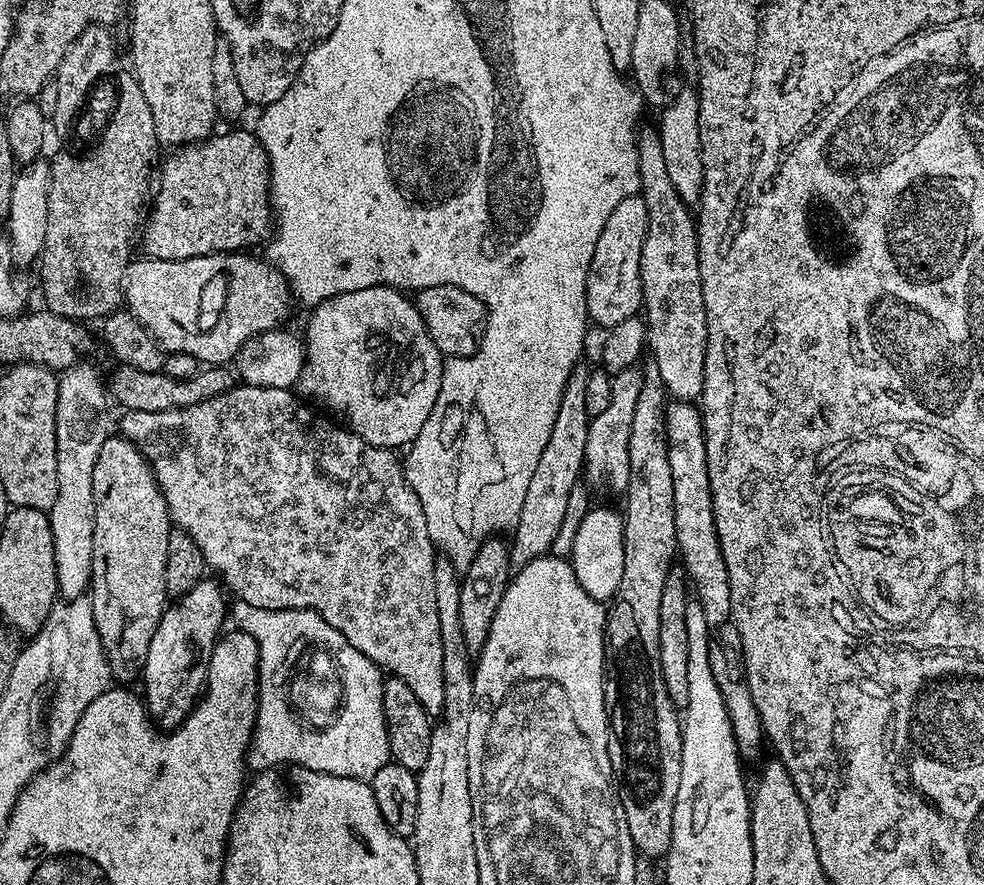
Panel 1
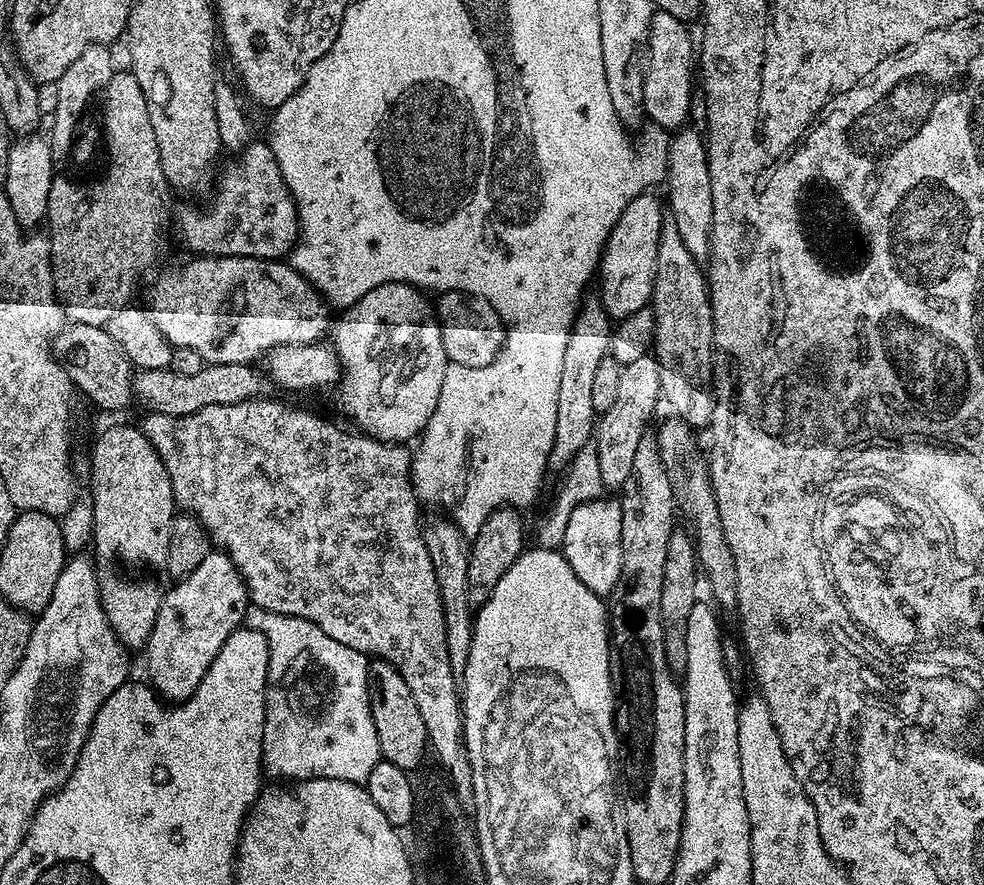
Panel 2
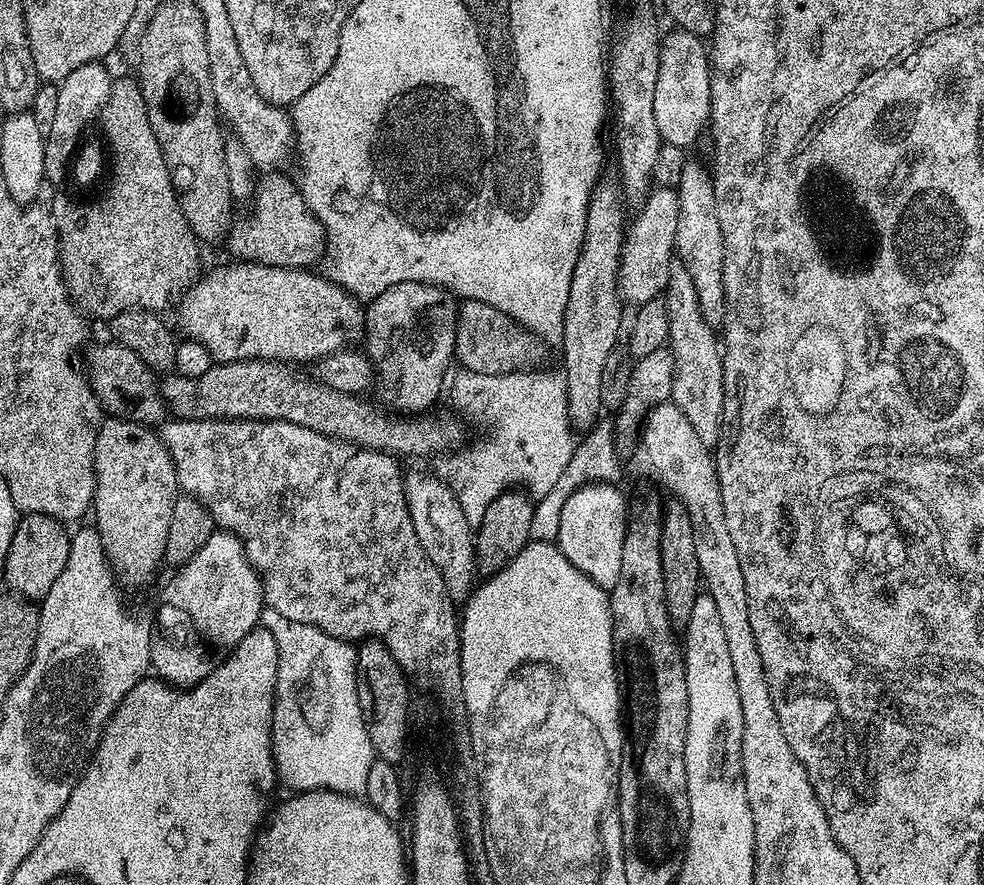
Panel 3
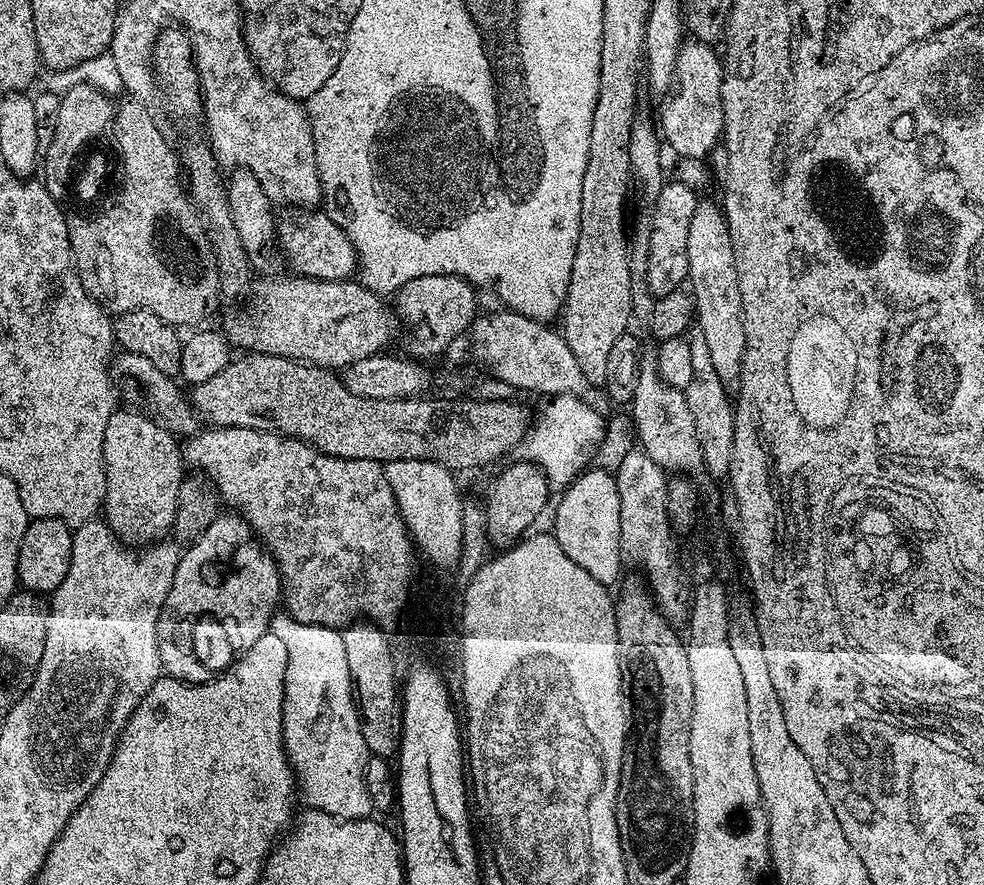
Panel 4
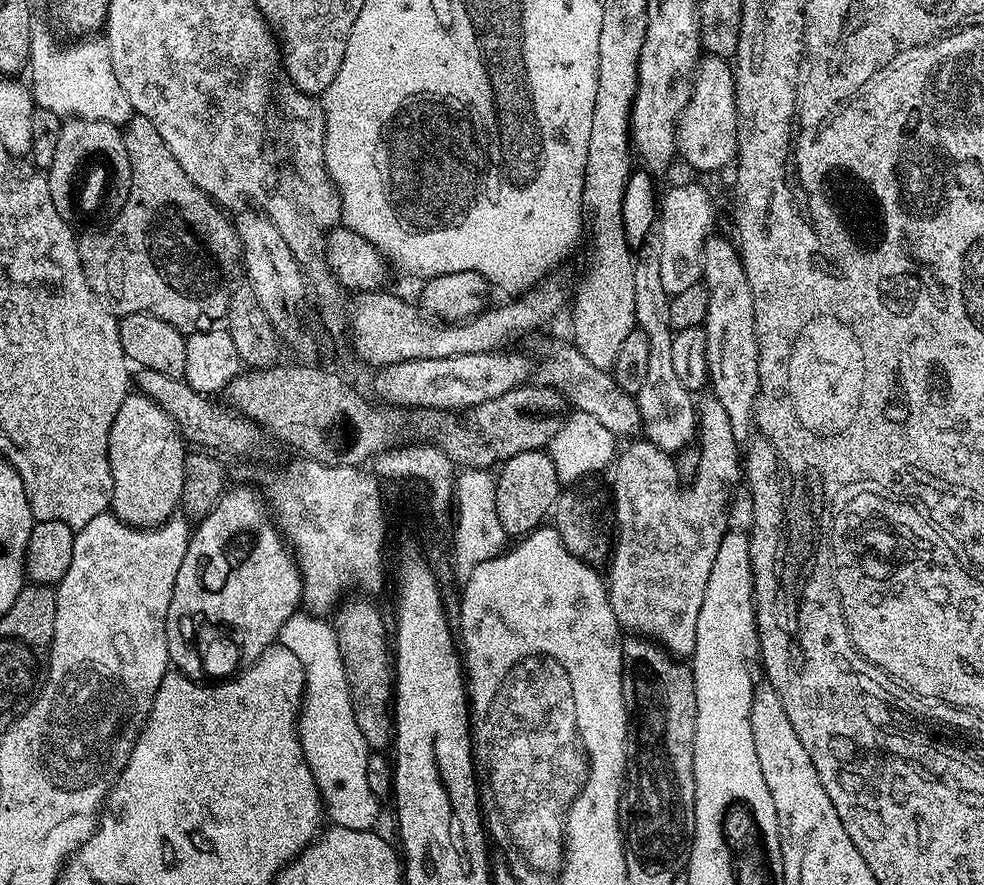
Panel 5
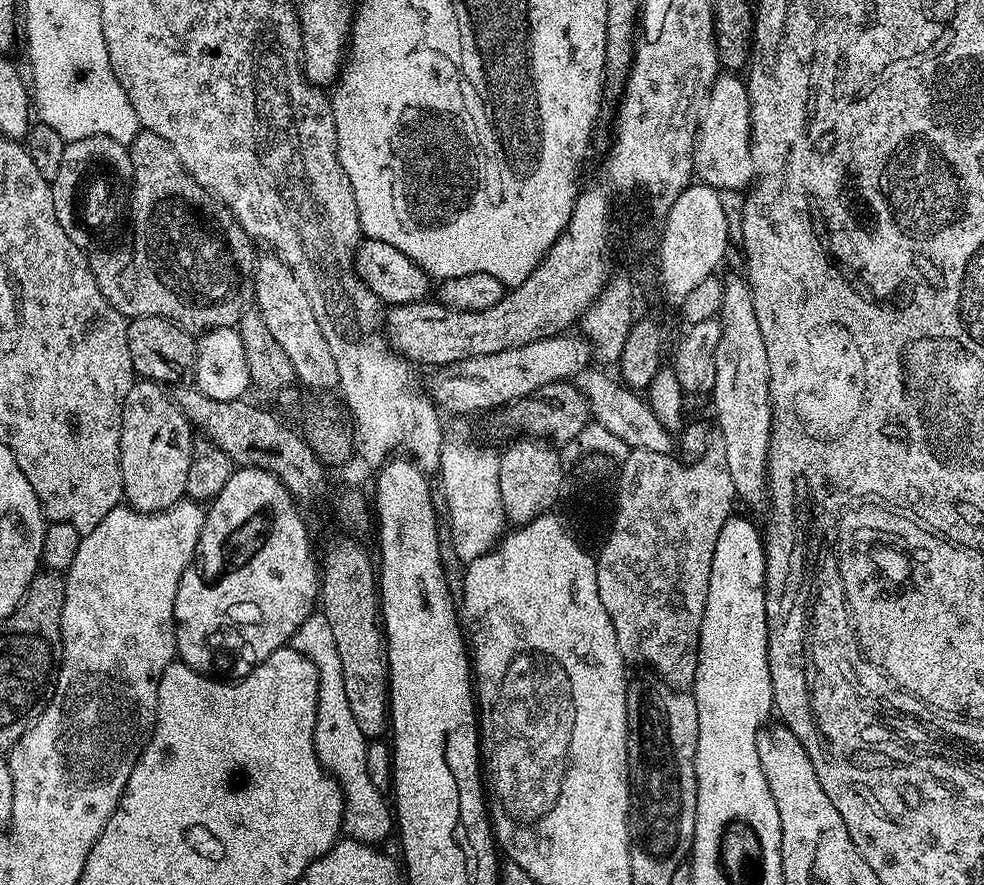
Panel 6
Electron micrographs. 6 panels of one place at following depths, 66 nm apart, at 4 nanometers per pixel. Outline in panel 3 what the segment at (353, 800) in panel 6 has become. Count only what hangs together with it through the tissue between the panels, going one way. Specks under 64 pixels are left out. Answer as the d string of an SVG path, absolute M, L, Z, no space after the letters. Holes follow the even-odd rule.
M265 607L260 613L260 624L270 634L274 634L274 642L278 642L278 666L276 667L276 697L272 707L272 757L276 763L276 775L279 783L284 784L293 793L298 792L337 792L343 796L364 796L366 790L366 777L370 774L372 761L377 759L376 751L372 749L370 734L366 734L366 722L362 718L362 710L358 702L358 686L356 685L356 648L349 641L339 640L322 630L318 630L309 624L302 622L290 622L282 618L282 614L275 612L273 608Z

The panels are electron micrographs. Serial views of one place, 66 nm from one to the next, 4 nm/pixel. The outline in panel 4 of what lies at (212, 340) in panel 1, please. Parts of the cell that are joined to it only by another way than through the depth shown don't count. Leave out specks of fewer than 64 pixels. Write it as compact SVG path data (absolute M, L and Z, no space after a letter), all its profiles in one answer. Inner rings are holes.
M268 274L265 280L260 280L251 285L250 295L247 297L248 305L245 308L240 308L237 312L232 312L224 320L222 331L229 343L235 346L236 344L240 350L247 350L249 353L265 352L271 356L285 356L291 360L302 360L305 364L317 364L320 368L329 370L342 370L349 364L361 360L362 358L370 358L371 356L379 356L385 351L384 348L392 340L392 331L398 328L398 320L394 315L393 309L388 308L383 304L381 297L377 293L371 292L369 288L364 287L363 284L357 282L355 279L349 278L346 280L316 280L312 276L302 276L299 274L287 274L288 276L272 276L276 274Z

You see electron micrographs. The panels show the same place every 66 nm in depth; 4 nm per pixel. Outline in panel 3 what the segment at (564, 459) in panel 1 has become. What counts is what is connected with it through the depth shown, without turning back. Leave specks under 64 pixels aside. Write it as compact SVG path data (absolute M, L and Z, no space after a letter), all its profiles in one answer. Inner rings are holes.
M601 179L597 183L595 192L592 193L592 200L588 203L588 218L586 220L586 234L582 242L582 250L578 258L578 266L574 268L574 278L570 284L570 298L566 304L566 314L564 315L564 334L562 337L562 349L564 348L564 369L562 375L564 377L564 385L568 388L568 410L574 421L575 427L581 430L589 430L595 427L597 421L601 419L602 405L600 402L600 395L602 394L602 370L606 367L606 357L610 354L610 350L618 347L619 338L622 336L622 328L620 332L620 323L624 320L625 309L622 307L620 299L620 283L618 282L618 274L620 273L620 255L622 254L622 246L624 245L624 233L626 231L626 216L624 220L624 212L626 213L626 201L622 195L622 189L615 179L607 180Z

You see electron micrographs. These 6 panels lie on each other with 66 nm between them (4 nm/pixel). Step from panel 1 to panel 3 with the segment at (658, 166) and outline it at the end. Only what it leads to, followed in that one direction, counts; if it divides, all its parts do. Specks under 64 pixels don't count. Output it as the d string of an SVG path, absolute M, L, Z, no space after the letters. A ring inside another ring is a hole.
M683 266L673 267L668 279L666 303L670 318L667 347L672 349L676 359L676 377L672 383L670 400L696 425L702 442L712 450L720 443L720 433L724 427L722 344L717 329L708 324L704 317L698 290L694 288L690 274Z

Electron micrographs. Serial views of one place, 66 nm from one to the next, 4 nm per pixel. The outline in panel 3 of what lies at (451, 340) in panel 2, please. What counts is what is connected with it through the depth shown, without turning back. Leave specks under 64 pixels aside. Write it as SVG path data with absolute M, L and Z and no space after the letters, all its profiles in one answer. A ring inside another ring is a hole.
M464 300L459 305L454 356L461 369L495 376L518 372L527 369L531 360L542 359L544 348L546 349L545 341L485 300Z

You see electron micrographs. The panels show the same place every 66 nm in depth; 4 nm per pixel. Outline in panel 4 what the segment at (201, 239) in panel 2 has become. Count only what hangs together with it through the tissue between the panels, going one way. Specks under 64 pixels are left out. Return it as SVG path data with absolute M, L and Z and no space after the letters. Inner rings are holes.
M312 210L301 220L288 220L279 225L278 248L288 255L291 271L316 280L346 280L357 271L356 251L347 232L342 230L323 210Z

